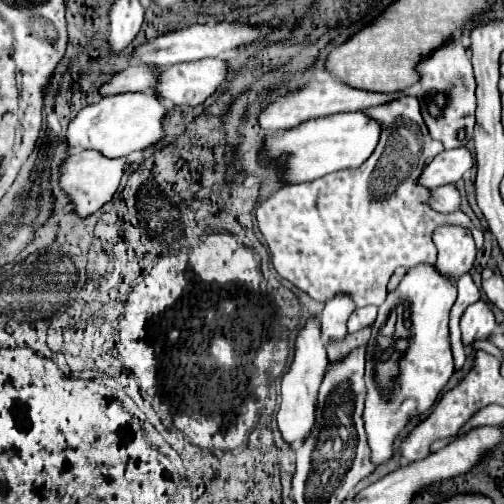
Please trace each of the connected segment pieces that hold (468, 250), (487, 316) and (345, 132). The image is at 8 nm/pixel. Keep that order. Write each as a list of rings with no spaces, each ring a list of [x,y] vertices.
[[[443,224],[433,232],[437,246],[437,270],[453,280],[469,272],[475,260],[475,242],[471,230],[457,224]]]
[[[483,300],[471,304],[461,316],[461,334],[465,346],[469,346],[475,340],[485,340],[489,334],[495,332],[495,328],[495,316]]]
[[[363,112],[331,114],[311,118],[285,132],[265,136],[259,150],[259,164],[275,168],[283,184],[299,184],[343,168],[357,168],[357,164],[363,164],[363,160],[371,156],[377,142],[379,122],[367,118]]]

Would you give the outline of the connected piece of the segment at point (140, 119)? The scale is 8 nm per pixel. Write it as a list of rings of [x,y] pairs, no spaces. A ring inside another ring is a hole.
[[[119,94],[105,96],[97,104],[89,104],[69,122],[67,128],[67,144],[69,148],[81,146],[85,150],[97,150],[105,158],[119,158],[131,152],[145,150],[159,142],[163,136],[163,118],[167,108],[153,94]]]

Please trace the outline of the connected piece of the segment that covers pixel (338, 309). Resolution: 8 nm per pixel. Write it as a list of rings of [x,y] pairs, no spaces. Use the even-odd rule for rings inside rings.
[[[333,296],[325,302],[321,316],[321,332],[325,338],[343,338],[347,334],[347,316],[355,310],[355,304],[347,296]]]

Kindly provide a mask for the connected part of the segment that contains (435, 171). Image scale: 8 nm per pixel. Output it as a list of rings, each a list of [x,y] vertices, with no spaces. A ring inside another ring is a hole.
[[[467,148],[443,150],[423,168],[417,184],[429,190],[443,184],[455,184],[471,166],[473,166],[473,158]]]

